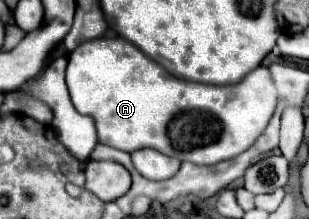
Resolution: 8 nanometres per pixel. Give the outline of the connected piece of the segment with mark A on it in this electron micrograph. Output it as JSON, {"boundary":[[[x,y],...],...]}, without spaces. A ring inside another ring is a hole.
{"boundary":[[[122,37],[86,41],[68,59],[66,83],[74,107],[82,115],[94,117],[100,143],[126,153],[152,147],[180,161],[214,165],[250,149],[278,103],[268,67],[254,69],[236,85],[190,83],[172,77]]]}

